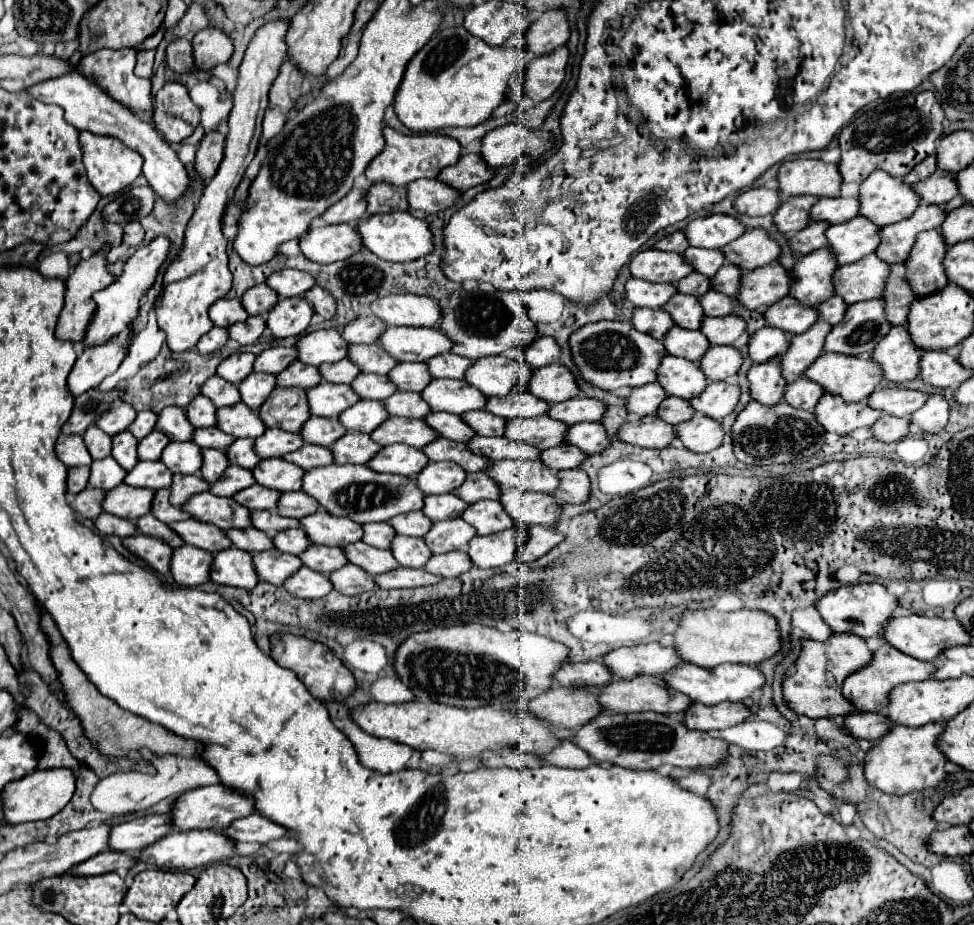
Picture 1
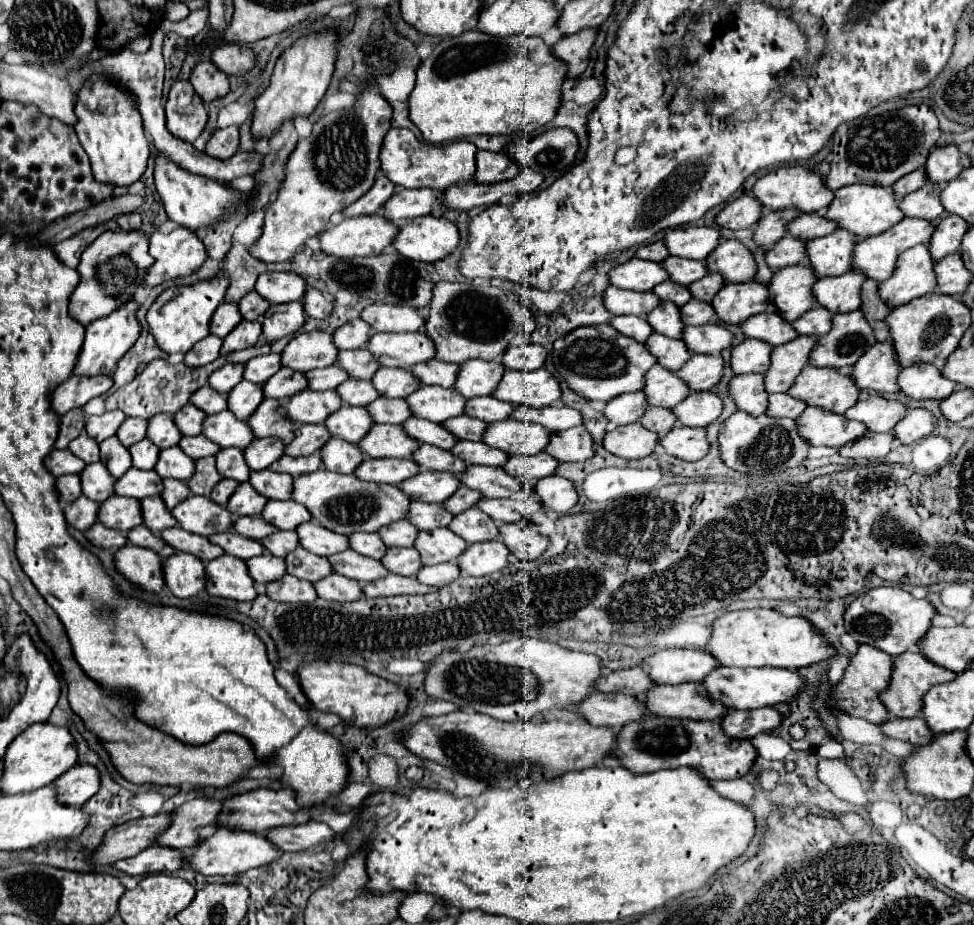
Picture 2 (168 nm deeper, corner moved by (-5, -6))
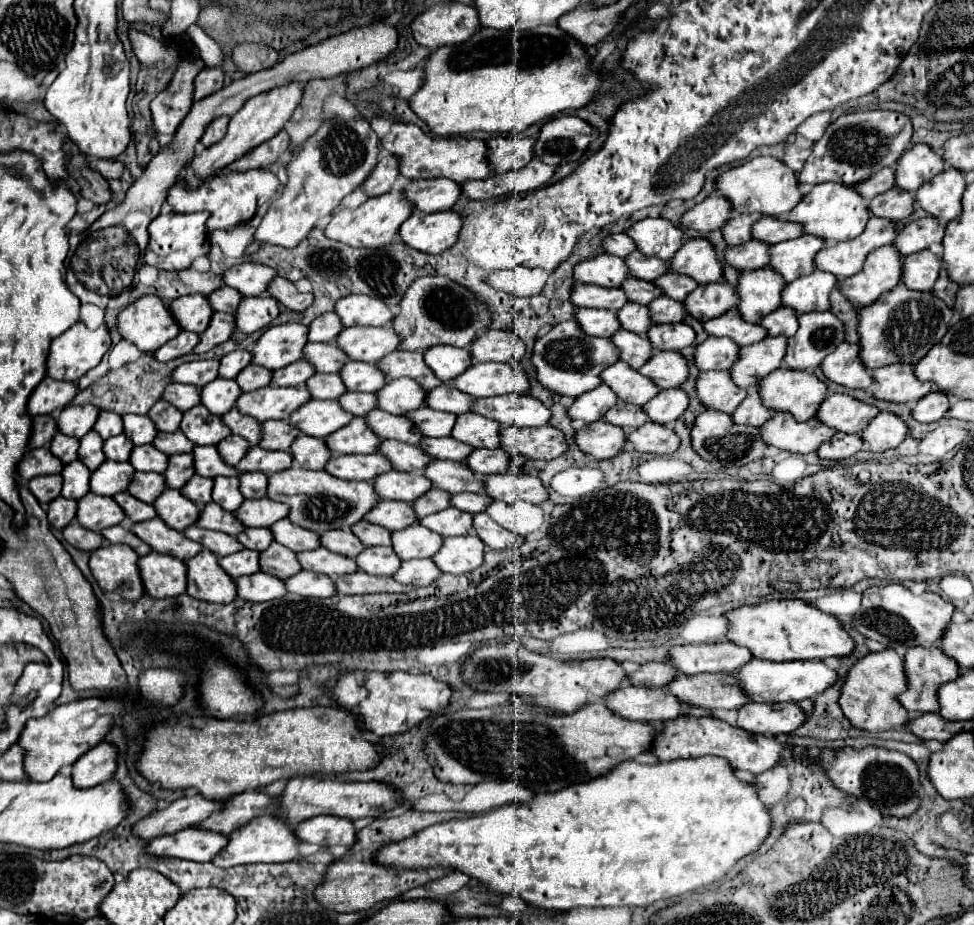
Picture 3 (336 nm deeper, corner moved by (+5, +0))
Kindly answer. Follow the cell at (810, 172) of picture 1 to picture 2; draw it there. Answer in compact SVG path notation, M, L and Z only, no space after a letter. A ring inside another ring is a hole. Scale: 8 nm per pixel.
M796 165L796 167L778 167L770 169L764 177L760 177L754 187L752 195L768 209L768 211L782 211L788 207L796 207L800 213L820 213L832 201L832 191L826 187L824 179L816 175L812 169Z

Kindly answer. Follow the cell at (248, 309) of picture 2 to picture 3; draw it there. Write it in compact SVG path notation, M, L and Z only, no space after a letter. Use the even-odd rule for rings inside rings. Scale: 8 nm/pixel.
M222 285L222 289L218 289L210 295L212 309L214 311L224 311L224 313L236 313L240 301L242 301L242 295L228 285Z

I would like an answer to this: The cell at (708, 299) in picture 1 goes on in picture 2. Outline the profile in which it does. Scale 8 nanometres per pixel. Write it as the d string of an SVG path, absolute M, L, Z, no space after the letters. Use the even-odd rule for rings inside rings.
M692 299L680 307L680 319L684 319L684 325L706 325L716 319L716 313L710 303Z

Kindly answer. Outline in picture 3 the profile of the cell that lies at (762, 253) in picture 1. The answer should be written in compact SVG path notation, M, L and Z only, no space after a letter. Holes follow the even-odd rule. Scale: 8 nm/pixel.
M688 239L670 261L672 271L690 275L698 283L718 283L724 279L722 263L708 239Z

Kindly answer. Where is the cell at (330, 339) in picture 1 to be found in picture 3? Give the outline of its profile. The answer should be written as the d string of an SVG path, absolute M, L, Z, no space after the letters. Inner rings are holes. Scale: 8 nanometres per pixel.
M286 323L270 327L262 333L252 353L254 365L264 365L266 369L282 369L304 357L304 347L308 343L308 327L302 323Z

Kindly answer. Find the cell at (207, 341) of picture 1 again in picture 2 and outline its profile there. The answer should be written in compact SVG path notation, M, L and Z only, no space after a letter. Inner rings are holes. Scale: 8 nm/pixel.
M208 335L200 343L196 343L192 347L192 351L188 351L184 355L184 365L188 365L188 367L208 365L220 355L220 347L222 347L222 339L216 337L216 335Z

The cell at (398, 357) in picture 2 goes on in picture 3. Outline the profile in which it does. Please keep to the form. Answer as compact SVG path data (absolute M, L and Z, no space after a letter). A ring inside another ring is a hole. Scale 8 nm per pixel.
M346 327L338 335L338 345L354 361L374 363L398 351L400 337L392 327Z

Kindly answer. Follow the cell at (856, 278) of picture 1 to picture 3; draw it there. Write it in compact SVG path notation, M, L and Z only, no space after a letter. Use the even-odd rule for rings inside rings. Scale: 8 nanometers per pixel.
M816 269L814 273L786 285L786 289L782 291L782 305L792 307L798 313L828 311L830 291L836 283L838 283L836 275Z

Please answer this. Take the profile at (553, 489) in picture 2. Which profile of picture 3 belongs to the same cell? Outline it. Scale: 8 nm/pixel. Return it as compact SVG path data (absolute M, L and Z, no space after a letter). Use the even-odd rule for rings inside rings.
M524 471L520 473L504 473L482 477L486 481L486 493L494 499L506 501L508 505L520 501L528 503L544 503L548 499L548 489L540 481L540 477L532 477Z

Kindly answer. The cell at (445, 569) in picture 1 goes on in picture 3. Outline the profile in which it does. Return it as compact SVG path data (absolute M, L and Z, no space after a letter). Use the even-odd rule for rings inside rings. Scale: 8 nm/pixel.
M410 559L402 561L400 569L394 573L396 581L410 583L414 587L430 585L436 577L440 577L440 569L432 559Z

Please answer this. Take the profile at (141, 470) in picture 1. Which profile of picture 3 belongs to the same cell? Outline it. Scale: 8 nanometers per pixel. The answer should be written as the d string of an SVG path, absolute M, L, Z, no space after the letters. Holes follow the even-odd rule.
M104 461L94 473L90 481L90 491L96 495L116 495L128 489L134 479L134 467L130 463Z

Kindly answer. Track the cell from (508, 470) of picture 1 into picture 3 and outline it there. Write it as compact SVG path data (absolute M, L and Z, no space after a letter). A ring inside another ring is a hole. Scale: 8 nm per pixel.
M434 459L424 475L432 481L434 487L446 489L448 493L462 493L462 491L472 491L472 493L484 493L484 483L482 479L464 463L460 461L440 461Z

